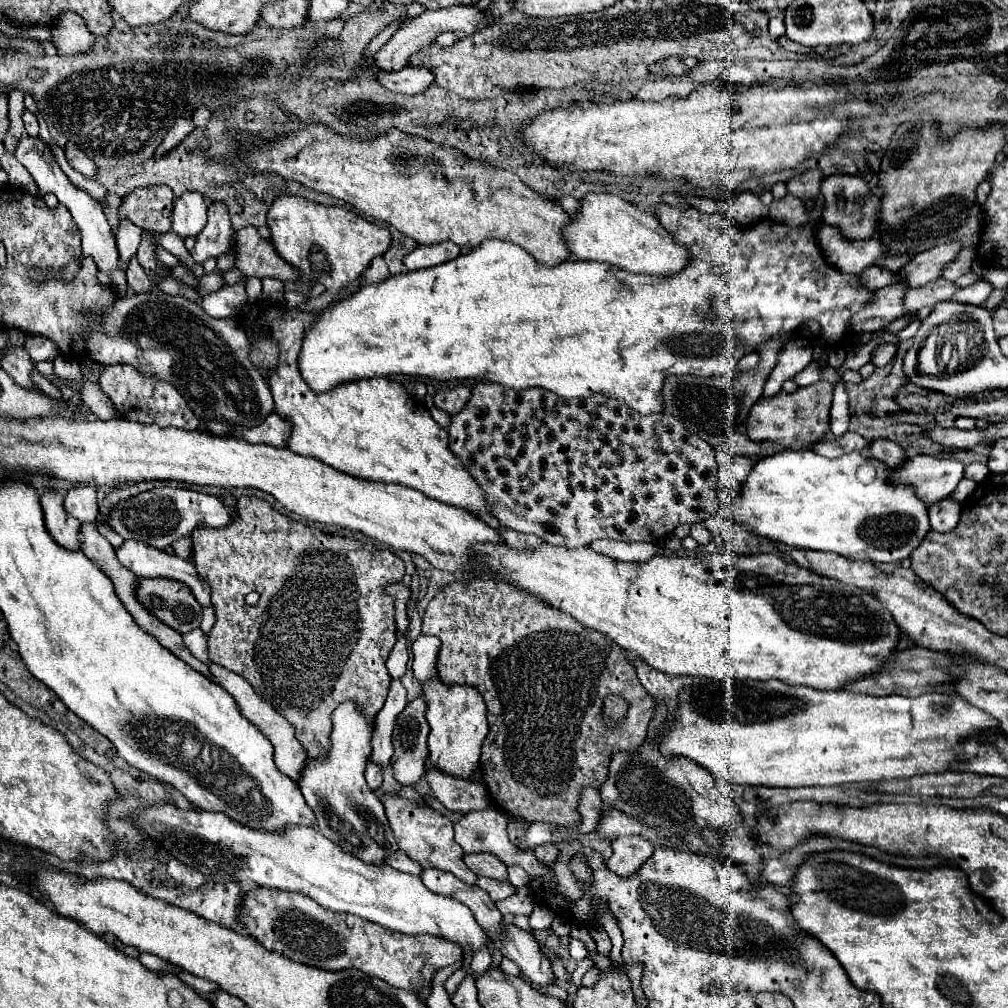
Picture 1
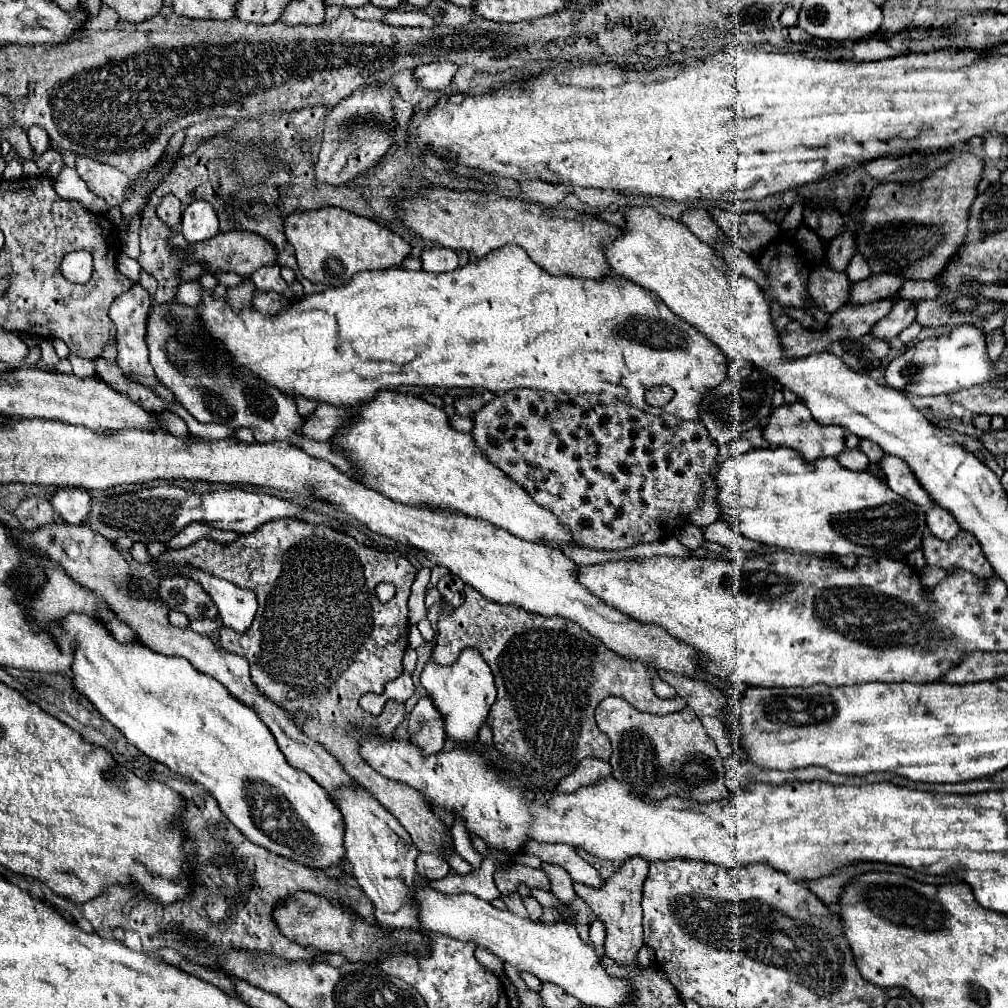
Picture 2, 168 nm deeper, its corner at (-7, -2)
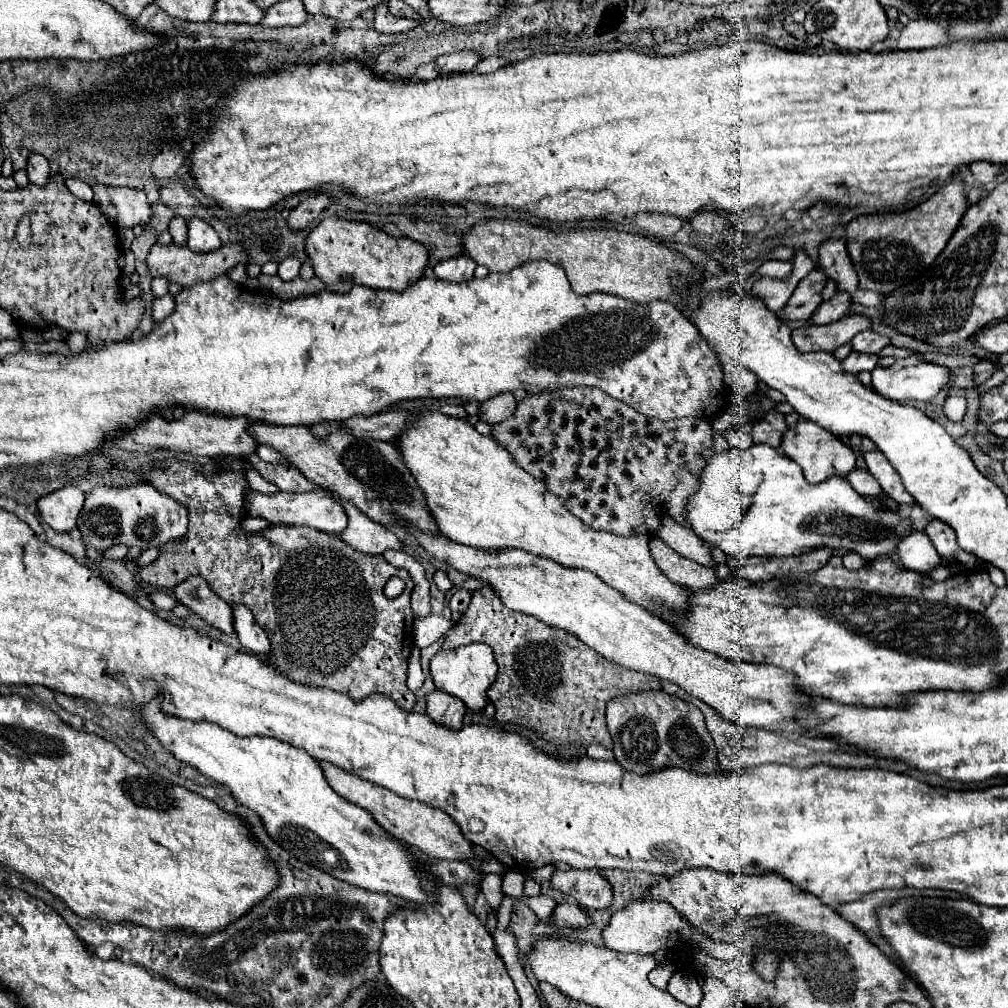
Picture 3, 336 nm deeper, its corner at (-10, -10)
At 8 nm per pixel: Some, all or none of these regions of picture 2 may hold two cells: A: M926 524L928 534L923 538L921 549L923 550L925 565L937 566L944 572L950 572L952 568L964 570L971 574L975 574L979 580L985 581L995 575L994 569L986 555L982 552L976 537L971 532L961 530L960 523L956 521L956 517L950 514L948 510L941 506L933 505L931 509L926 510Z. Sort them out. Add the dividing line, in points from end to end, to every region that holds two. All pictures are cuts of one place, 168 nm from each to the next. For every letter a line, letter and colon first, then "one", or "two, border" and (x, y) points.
A: two, border (961, 530), (946, 540), (936, 537), (931, 532), (928, 533)

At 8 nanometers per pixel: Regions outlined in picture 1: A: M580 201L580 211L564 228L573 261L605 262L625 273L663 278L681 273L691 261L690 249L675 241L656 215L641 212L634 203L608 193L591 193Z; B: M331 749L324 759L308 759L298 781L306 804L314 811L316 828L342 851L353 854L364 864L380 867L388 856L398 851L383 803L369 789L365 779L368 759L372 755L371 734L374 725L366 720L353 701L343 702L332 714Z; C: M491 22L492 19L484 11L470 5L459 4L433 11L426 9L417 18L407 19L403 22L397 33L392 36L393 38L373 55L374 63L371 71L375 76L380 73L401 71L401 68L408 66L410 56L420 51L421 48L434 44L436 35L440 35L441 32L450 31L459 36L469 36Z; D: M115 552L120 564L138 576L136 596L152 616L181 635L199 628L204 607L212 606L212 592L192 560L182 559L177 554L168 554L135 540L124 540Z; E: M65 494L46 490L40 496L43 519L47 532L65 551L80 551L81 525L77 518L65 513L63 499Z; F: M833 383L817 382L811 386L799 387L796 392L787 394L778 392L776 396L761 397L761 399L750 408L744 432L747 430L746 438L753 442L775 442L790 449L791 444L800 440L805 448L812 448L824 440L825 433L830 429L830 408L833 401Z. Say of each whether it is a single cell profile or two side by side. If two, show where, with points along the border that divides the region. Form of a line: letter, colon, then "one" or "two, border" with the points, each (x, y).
A: one
B: one
C: one
D: two, border (138, 579), (140, 577), (168, 577), (176, 579), (190, 589), (196, 600), (203, 607)
E: one
F: one

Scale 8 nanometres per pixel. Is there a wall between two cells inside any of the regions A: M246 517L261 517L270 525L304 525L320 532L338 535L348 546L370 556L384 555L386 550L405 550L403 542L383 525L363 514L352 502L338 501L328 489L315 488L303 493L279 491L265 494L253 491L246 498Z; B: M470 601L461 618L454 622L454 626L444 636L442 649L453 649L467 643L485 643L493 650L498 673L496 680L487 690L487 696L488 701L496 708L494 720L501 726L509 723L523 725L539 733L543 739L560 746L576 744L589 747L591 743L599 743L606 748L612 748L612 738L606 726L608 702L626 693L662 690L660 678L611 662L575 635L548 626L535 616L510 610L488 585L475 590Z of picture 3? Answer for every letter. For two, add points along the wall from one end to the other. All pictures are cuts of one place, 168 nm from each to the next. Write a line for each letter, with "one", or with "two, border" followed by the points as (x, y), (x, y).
A: two, border (341, 500), (347, 516), (347, 523), (338, 535)
B: one

